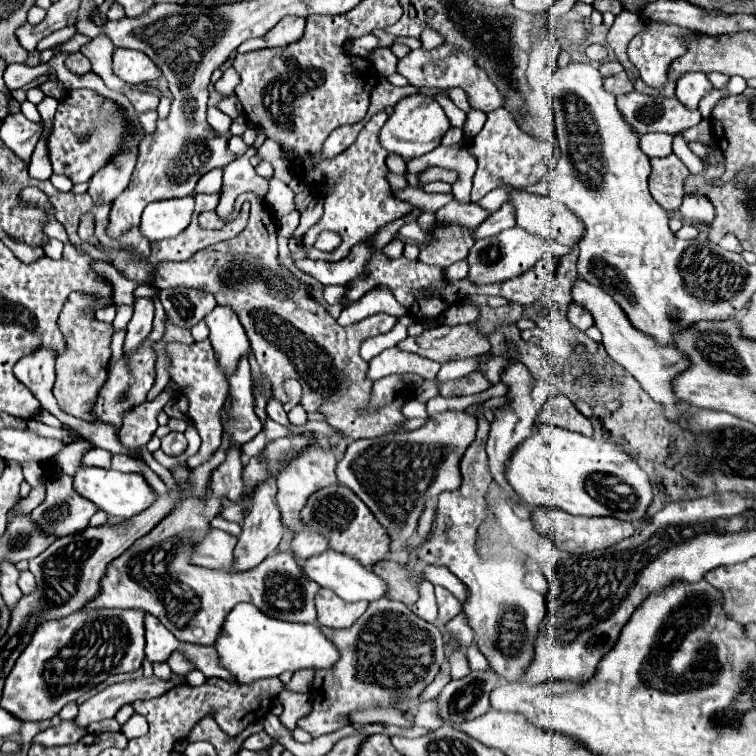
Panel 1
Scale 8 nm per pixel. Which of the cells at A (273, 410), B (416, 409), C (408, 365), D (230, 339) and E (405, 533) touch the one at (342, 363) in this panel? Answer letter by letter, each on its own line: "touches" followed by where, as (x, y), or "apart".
A: touches (278, 399)
B: touches (401, 405)
C: touches (365, 374)
D: touches (240, 323)
E: touches (370, 437)

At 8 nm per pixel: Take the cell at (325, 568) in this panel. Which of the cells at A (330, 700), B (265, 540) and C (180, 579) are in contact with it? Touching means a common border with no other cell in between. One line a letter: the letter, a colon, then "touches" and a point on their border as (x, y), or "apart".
A: touches (376, 599)
B: apart
C: touches (308, 576)

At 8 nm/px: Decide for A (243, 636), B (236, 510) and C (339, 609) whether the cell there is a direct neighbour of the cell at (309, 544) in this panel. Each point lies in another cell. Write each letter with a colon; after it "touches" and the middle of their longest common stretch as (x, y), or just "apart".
A: apart
B: apart
C: apart

